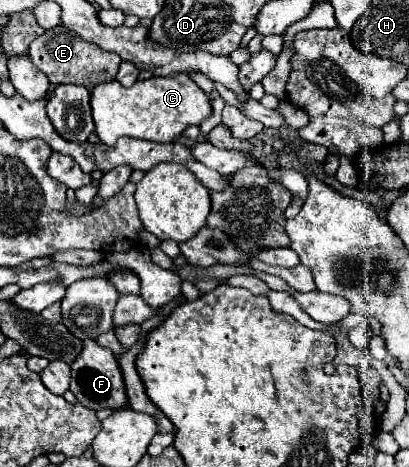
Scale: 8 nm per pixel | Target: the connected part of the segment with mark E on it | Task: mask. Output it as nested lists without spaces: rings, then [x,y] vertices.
[[[58,25],[52,31],[44,31],[44,35],[40,35],[40,39],[36,39],[32,43],[30,59],[42,73],[46,73],[46,77],[50,79],[52,85],[74,83],[74,85],[90,87],[90,89],[100,83],[114,81],[118,67],[122,63],[122,59],[116,53],[104,51],[104,49],[80,39],[74,31],[70,31],[64,25]]]

